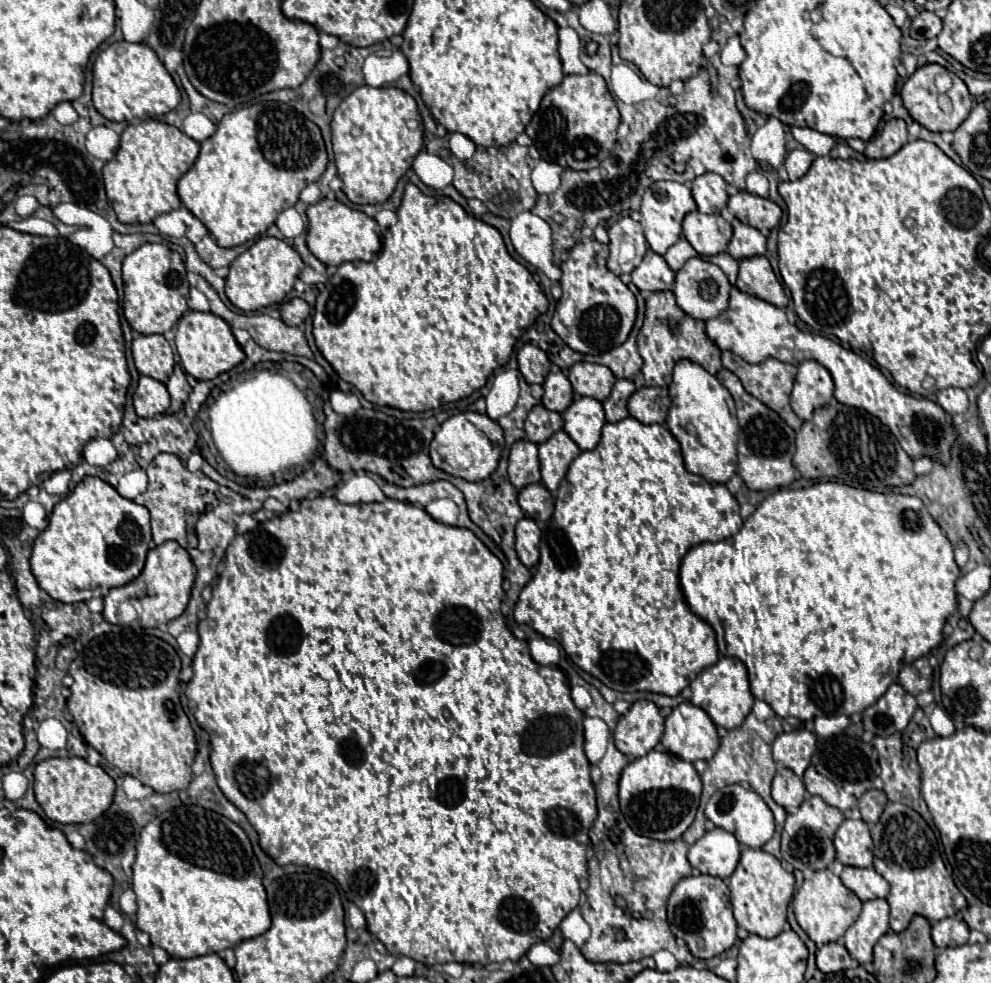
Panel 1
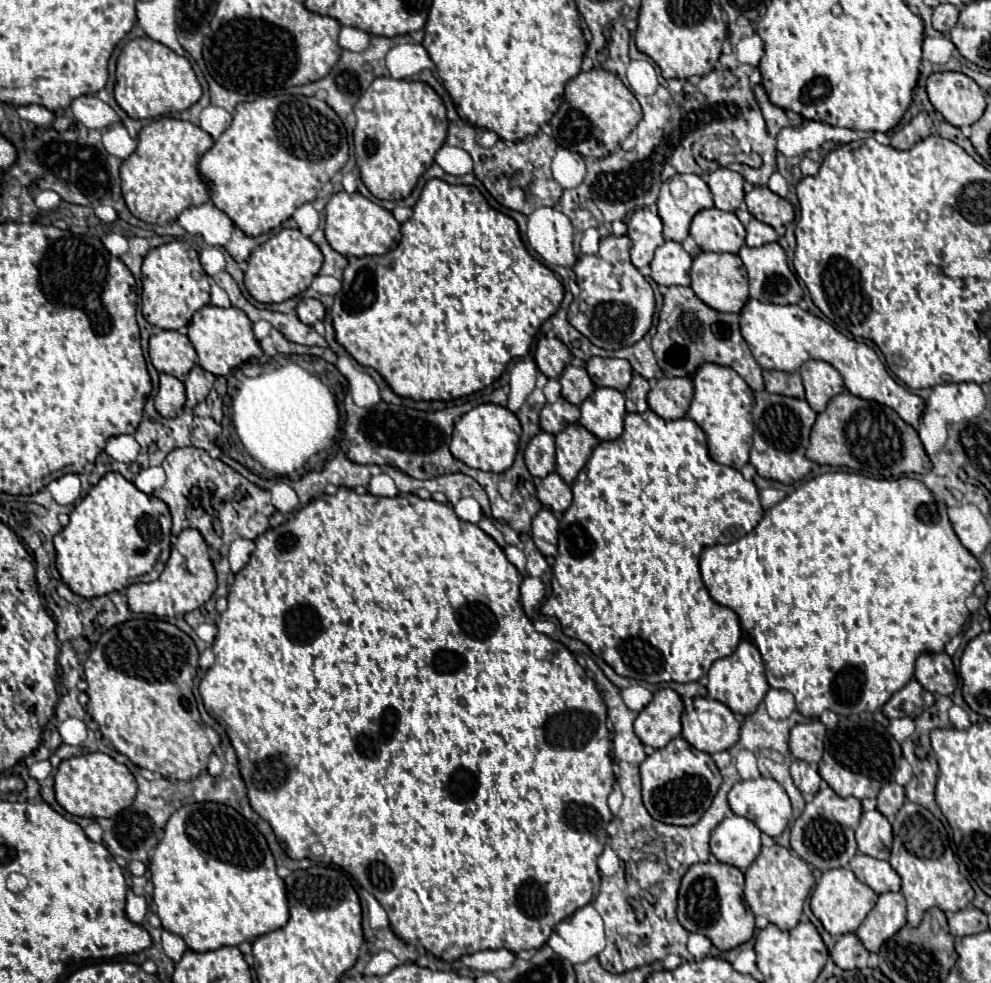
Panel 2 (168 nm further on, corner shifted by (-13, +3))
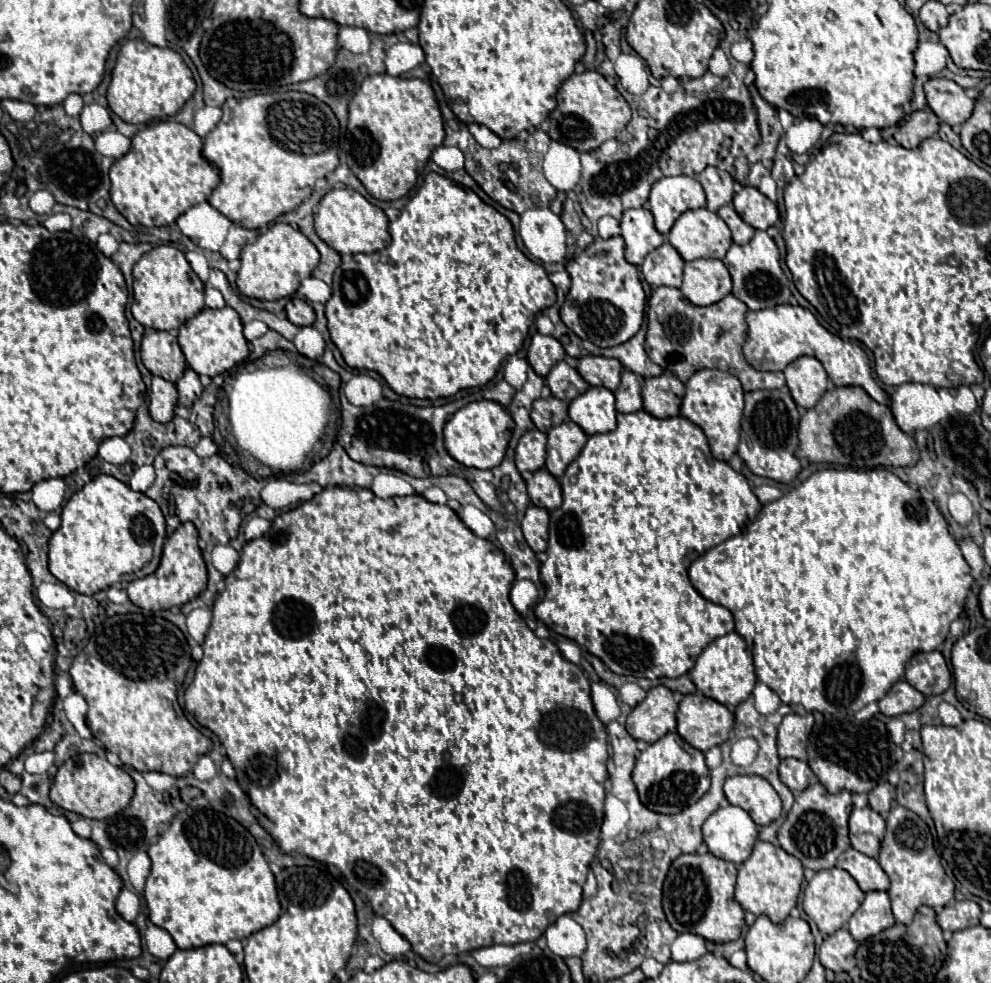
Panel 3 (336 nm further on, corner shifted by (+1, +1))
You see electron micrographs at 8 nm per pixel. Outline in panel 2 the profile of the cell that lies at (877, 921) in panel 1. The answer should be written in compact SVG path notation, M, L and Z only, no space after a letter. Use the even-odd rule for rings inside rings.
M900 892L880 894L876 906L856 930L868 952L878 952L880 946L906 924L906 902Z

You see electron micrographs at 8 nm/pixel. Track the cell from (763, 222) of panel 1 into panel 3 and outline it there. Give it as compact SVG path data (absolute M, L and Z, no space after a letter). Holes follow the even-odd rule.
M744 186L734 194L734 208L744 222L756 230L766 230L778 222L778 208L754 186Z

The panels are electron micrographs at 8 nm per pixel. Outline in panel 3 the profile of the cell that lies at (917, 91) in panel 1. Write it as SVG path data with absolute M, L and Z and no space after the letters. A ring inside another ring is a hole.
M932 78L924 84L924 92L930 108L942 122L954 126L966 122L972 116L974 102L956 82L946 78Z

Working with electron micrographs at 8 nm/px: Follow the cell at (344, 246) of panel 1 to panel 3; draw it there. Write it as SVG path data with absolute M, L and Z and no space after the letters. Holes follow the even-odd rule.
M352 188L332 190L320 200L318 212L314 214L314 228L316 234L340 254L370 254L380 252L390 244L388 216L384 214L384 210L370 204L360 192Z

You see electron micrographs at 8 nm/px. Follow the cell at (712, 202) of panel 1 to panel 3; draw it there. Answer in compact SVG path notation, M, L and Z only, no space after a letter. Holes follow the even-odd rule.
M708 166L700 174L696 174L696 180L702 184L702 188L706 192L706 200L708 200L706 208L710 212L716 212L720 206L732 204L734 178L726 170Z

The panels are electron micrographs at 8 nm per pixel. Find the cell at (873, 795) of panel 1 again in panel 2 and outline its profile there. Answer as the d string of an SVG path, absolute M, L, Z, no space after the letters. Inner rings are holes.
M890 782L882 786L882 792L878 794L878 812L882 812L886 818L892 818L900 810L904 800L906 800L904 788L898 786L896 782Z

